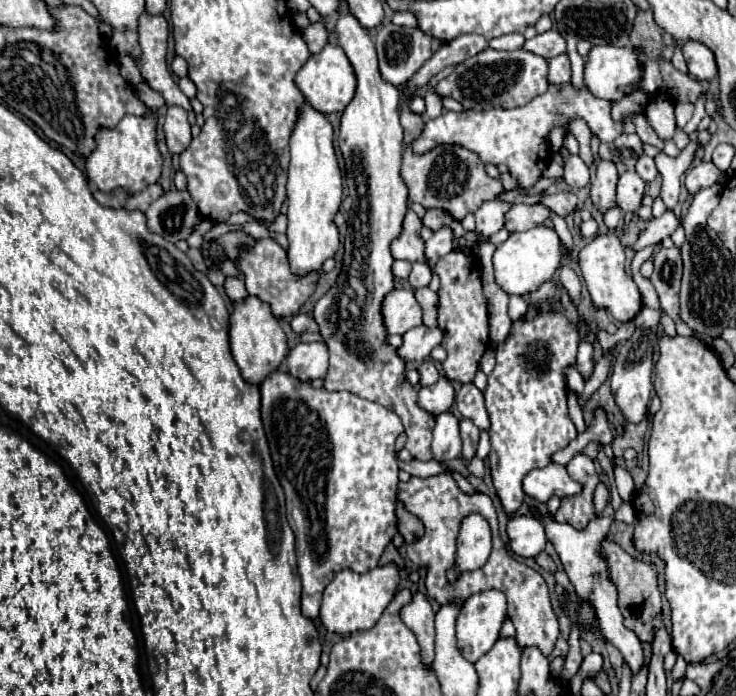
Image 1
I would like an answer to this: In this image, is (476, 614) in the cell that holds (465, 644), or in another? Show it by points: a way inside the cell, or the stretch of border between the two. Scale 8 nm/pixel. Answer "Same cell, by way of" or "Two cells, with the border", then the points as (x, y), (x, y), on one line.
Same cell, by way of (472, 629)

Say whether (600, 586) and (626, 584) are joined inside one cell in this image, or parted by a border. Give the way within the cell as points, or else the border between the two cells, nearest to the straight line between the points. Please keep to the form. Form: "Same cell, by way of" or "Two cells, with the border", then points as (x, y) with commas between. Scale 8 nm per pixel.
Two cells, with the border (600, 547), (599, 553), (607, 562), (609, 579), (617, 588), (617, 603), (623, 614), (625, 624)

